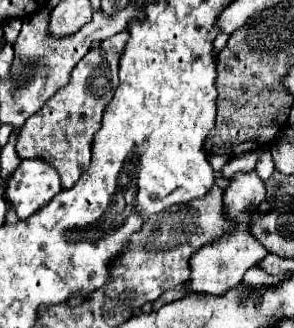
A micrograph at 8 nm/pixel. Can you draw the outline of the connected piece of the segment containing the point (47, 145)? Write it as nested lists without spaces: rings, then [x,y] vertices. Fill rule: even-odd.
[[[120,31],[102,43],[94,45],[84,57],[82,63],[70,73],[68,85],[54,93],[42,111],[34,113],[26,125],[20,129],[16,139],[16,151],[20,159],[46,159],[60,175],[62,189],[70,189],[86,171],[92,157],[92,141],[98,129],[102,127],[102,115],[112,101],[112,95],[118,87],[118,59],[122,47],[128,39],[128,31]]]

